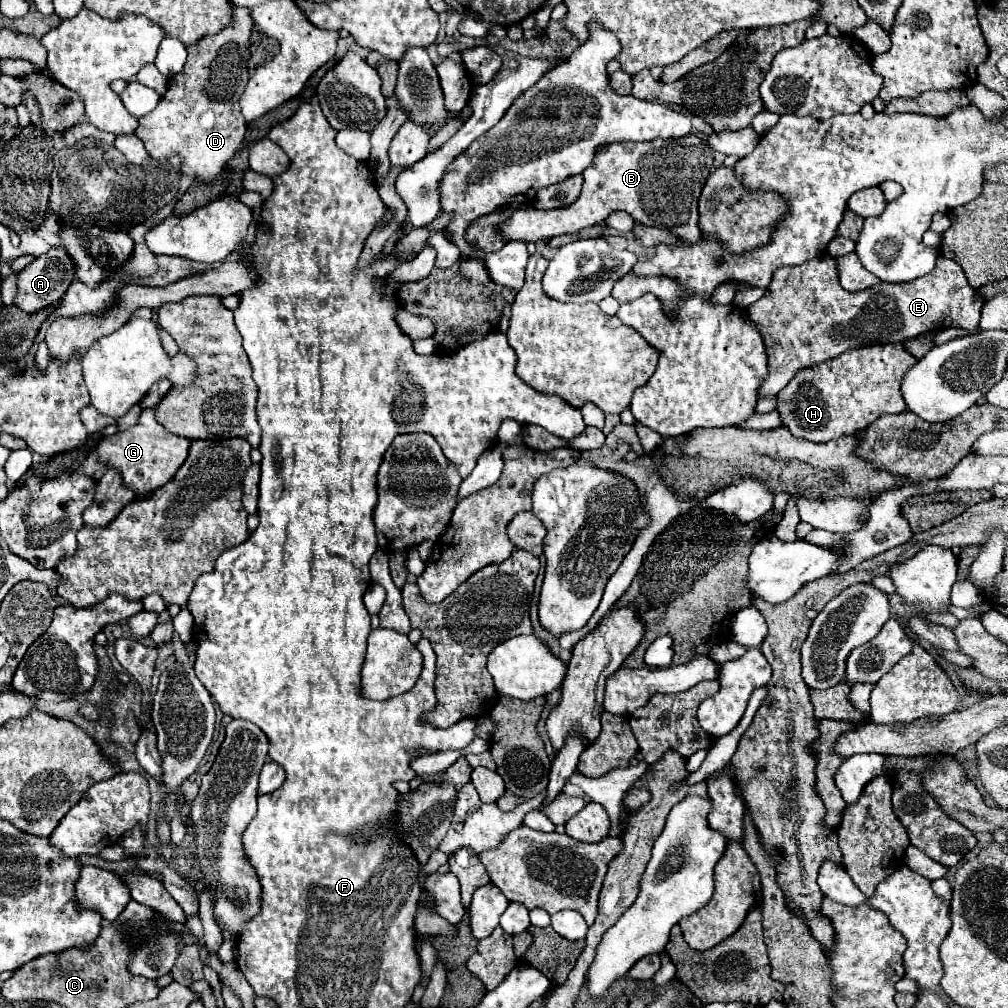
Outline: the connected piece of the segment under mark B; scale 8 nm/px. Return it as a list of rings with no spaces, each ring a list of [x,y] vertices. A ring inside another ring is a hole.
[[[689,133],[679,139],[655,139],[645,143],[613,143],[597,151],[593,163],[583,171],[583,189],[575,203],[563,209],[541,211],[535,207],[519,209],[503,223],[501,233],[505,241],[517,239],[535,243],[555,235],[567,235],[591,225],[603,225],[613,211],[629,213],[645,227],[667,229],[673,235],[697,243],[701,231],[697,227],[697,201],[707,175],[713,169],[711,147]]]

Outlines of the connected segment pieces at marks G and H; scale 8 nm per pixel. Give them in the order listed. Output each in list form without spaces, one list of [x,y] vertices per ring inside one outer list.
[[[145,409],[137,425],[125,431],[117,431],[109,437],[101,437],[101,441],[97,443],[97,459],[109,469],[117,469],[121,473],[123,487],[129,487],[137,499],[143,499],[155,493],[155,489],[169,483],[171,477],[175,477],[189,455],[189,445],[189,439],[177,437],[169,433],[163,425],[159,425],[153,409]]]
[[[895,343],[863,347],[827,359],[815,367],[801,369],[789,385],[777,393],[781,425],[795,437],[813,443],[827,443],[843,435],[853,435],[883,415],[903,413],[905,401],[899,393],[899,385],[905,371],[915,363],[917,359],[903,349],[901,343]]]

